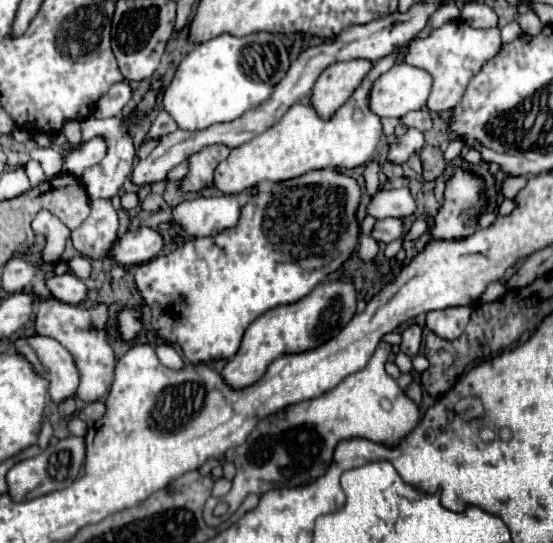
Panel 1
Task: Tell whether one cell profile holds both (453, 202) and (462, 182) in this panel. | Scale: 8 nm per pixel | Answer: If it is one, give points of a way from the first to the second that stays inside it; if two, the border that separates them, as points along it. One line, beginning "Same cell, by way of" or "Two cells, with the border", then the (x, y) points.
Same cell, by way of (456, 207)

